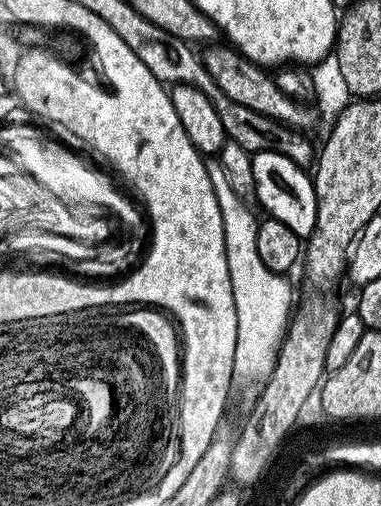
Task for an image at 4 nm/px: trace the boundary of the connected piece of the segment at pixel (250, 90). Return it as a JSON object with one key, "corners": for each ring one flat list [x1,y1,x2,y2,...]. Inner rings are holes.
{"corners":[[209,44,204,47,203,61,207,72,211,72,211,80,215,80,220,90,231,96,231,100,235,100,235,104,243,104,243,108,251,108,251,112,271,116,273,120,279,120,293,130,312,131,312,126,317,122,317,114,312,110,312,105,302,104,287,96,287,92,279,88,276,77,266,67,257,66,251,60,247,60,228,44,217,45]]}

